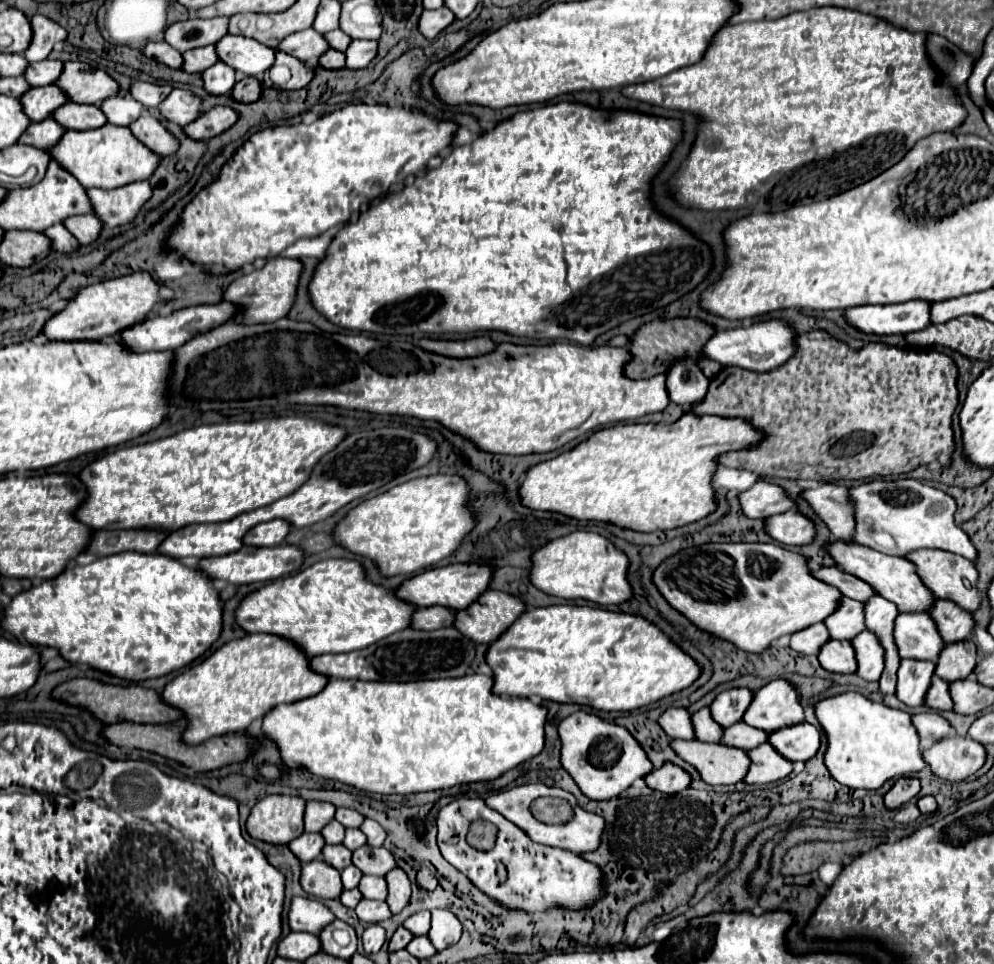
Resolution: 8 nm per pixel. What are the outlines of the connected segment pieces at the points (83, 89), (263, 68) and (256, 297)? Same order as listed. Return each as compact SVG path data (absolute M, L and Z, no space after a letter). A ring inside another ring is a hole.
M65 62L57 86L77 104L101 104L109 96L119 94L119 84L107 72L87 68L83 62Z
M223 36L223 40L219 40L217 44L217 52L221 62L231 66L233 70L243 72L247 76L255 76L259 80L275 62L273 48L245 36Z
M271 258L263 268L253 270L241 278L237 278L225 292L225 300L241 306L243 322L275 322L285 318L295 304L299 278L303 272L303 262L297 258Z

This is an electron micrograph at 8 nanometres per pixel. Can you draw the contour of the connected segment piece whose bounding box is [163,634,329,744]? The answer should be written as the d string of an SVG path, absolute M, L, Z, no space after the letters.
M247 634L223 644L207 660L179 674L165 686L163 696L171 704L179 704L189 718L183 740L187 744L199 744L219 734L243 732L271 708L315 696L327 682L329 678L325 674L311 670L311 656L293 640L275 634Z

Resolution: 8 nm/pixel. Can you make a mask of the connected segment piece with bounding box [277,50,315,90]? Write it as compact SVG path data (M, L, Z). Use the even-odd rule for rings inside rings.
M277 52L277 64L285 64L291 70L291 80L285 84L285 90L299 90L307 86L313 76L315 76L315 66L307 66L303 60L287 54L287 52Z

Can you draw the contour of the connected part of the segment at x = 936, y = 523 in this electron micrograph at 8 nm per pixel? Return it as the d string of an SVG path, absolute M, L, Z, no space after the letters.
M913 478L899 480L873 480L851 488L855 500L855 540L877 552L889 556L907 556L915 550L937 548L959 554L971 562L977 562L977 548L971 538L955 524L955 500L927 484Z

